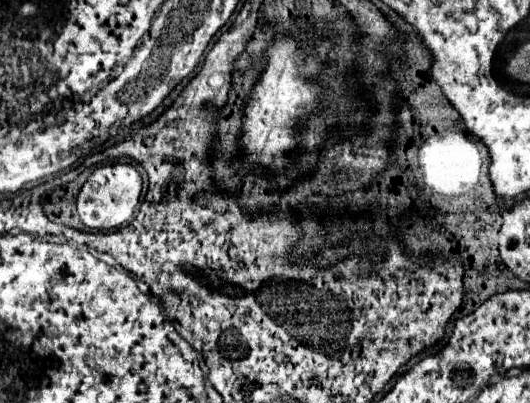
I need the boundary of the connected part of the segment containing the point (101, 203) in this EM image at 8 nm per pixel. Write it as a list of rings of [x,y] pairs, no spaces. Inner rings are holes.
[[[108,164],[96,168],[78,194],[78,214],[90,230],[114,230],[132,220],[142,192],[142,176],[130,164]]]

